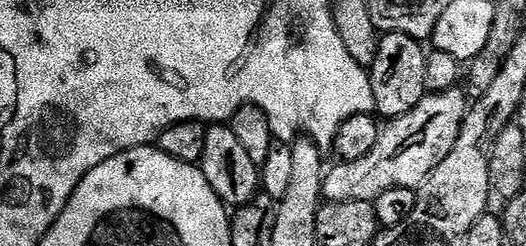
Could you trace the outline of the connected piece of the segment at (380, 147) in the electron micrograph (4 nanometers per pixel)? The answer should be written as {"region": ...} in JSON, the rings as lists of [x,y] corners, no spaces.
{"region":[[[463,89],[441,94],[425,93],[424,99],[401,118],[385,121],[380,127],[378,144],[362,160],[340,162],[324,176],[324,198],[330,202],[370,202],[392,186],[419,188],[428,181],[430,172],[450,156],[450,148],[460,135],[464,116],[470,105]]]}

